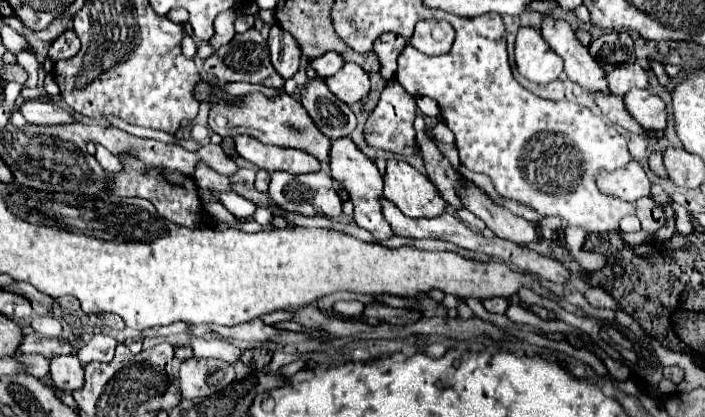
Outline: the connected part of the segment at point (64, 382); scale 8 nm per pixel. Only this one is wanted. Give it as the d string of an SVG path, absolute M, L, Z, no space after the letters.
M55 355L49 359L51 383L61 391L75 391L83 385L83 367L73 355Z

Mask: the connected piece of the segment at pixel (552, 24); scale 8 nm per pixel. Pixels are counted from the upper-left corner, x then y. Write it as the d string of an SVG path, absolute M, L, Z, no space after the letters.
M547 17L541 35L549 47L565 61L565 73L573 83L589 93L611 93L605 69L589 55L589 49L579 43L573 29L565 21L553 21Z

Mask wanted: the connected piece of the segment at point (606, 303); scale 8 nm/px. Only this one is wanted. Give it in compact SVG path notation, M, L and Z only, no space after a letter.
M589 287L587 293L585 293L585 299L593 307L605 307L605 309L617 311L617 301L605 289L601 289L601 287Z

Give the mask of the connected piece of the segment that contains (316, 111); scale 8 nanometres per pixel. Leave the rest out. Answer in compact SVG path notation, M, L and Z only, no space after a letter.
M319 77L311 79L303 87L301 105L311 115L319 131L327 135L331 141L349 137L357 127L355 113L349 109L349 105L333 97L333 93L329 93L327 85Z

